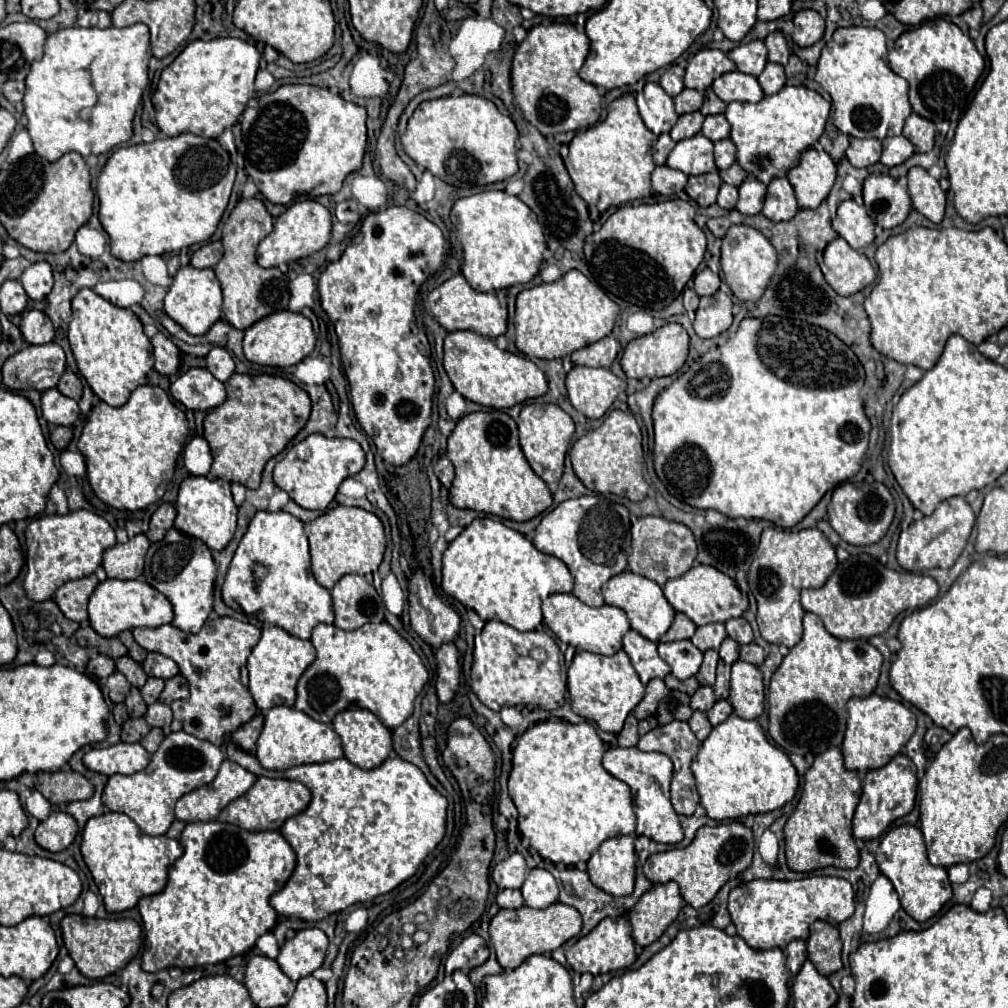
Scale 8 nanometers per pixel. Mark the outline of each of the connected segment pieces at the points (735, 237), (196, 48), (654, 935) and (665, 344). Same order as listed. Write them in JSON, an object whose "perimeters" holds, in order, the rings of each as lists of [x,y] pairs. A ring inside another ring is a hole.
{"perimeters":[[[[732,226],[726,232],[726,236],[722,238],[721,278],[730,286],[732,294],[738,300],[756,302],[768,286],[768,282],[776,270],[776,262],[778,262],[778,258],[776,258],[774,246],[768,242],[766,236],[762,236],[762,232],[754,230],[752,226]]],[[[214,38],[214,40],[194,40],[190,42],[178,58],[164,68],[158,88],[152,96],[152,104],[156,110],[156,124],[166,136],[178,136],[184,132],[204,136],[204,138],[218,138],[226,128],[230,128],[238,116],[244,112],[250,98],[254,98],[254,76],[260,64],[260,52],[256,46],[240,40],[240,38]]],[[[676,882],[654,884],[638,900],[638,906],[634,906],[634,910],[630,912],[634,942],[642,948],[656,942],[664,934],[664,930],[674,922],[684,904],[686,902],[680,896]]],[[[664,324],[662,328],[654,330],[652,334],[634,338],[624,348],[624,354],[622,354],[622,360],[620,360],[622,370],[626,372],[628,378],[636,378],[636,380],[642,380],[644,376],[646,378],[672,376],[672,374],[676,374],[684,366],[689,352],[689,343],[690,338],[680,324]]]]}

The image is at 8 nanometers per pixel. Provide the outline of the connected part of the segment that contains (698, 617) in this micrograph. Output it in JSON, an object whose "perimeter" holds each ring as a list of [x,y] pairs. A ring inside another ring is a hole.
{"perimeter":[[[692,566],[686,574],[676,580],[668,580],[664,586],[664,596],[676,612],[686,614],[696,626],[710,624],[710,622],[726,622],[730,618],[738,618],[748,610],[748,596],[740,592],[736,582],[722,574],[712,566]]]}

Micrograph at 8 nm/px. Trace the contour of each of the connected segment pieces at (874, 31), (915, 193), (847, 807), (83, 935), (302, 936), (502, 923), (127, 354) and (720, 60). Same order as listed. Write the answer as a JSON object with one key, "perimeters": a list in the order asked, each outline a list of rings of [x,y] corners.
{"perimeters":[[[[850,26],[838,28],[822,48],[814,80],[832,96],[834,126],[852,138],[878,138],[902,134],[904,120],[912,108],[908,102],[908,82],[888,66],[886,36],[878,28]]],[[[912,168],[908,172],[908,192],[914,208],[926,216],[930,222],[940,224],[944,218],[946,194],[942,192],[938,180],[934,180],[924,168]]],[[[828,748],[818,754],[814,764],[804,774],[800,802],[784,826],[786,860],[794,872],[812,872],[826,866],[856,868],[860,862],[858,846],[852,838],[852,816],[862,794],[856,772],[844,768],[840,748]]],[[[70,914],[70,916],[64,916],[64,920],[60,922],[60,928],[62,928],[64,946],[70,958],[74,960],[80,974],[90,980],[98,980],[116,970],[122,970],[138,954],[142,944],[142,928],[132,918],[100,920],[100,918]]],[[[306,928],[296,932],[296,936],[280,948],[276,962],[292,982],[298,982],[300,978],[312,974],[316,968],[322,966],[326,948],[326,934],[320,928]]],[[[552,904],[544,910],[534,910],[522,906],[518,910],[500,910],[490,922],[490,942],[496,950],[498,962],[504,970],[518,968],[532,954],[548,954],[560,948],[566,940],[576,936],[582,930],[582,918],[578,910],[566,904]]],[[[82,288],[72,298],[72,320],[68,328],[70,348],[74,352],[80,374],[92,392],[110,406],[122,406],[130,394],[146,382],[146,374],[154,366],[152,344],[146,338],[138,316],[132,310],[118,308],[98,296],[92,288]]],[[[700,50],[688,64],[684,86],[704,92],[716,78],[726,72],[732,72],[736,66],[734,62],[720,50]]]]}

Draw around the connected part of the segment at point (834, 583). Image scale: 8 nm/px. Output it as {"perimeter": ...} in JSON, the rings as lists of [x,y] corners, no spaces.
{"perimeter":[[[862,554],[838,564],[822,588],[802,590],[802,608],[820,616],[834,638],[858,640],[886,632],[900,612],[922,608],[936,596],[938,584],[934,578],[912,572],[896,572],[880,564],[876,558]]]}

